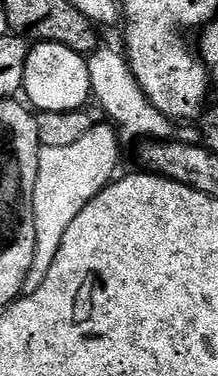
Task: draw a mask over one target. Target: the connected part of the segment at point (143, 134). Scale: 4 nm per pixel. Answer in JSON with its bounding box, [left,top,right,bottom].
[87,46,195,143]

